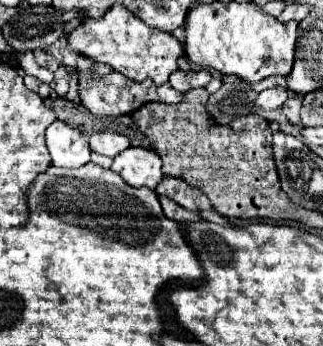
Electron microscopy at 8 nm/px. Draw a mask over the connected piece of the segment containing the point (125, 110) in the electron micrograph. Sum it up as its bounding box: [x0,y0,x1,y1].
[77,55,183,115]

